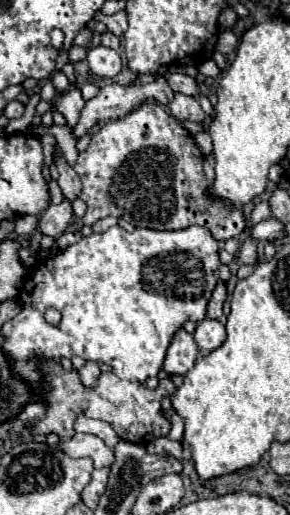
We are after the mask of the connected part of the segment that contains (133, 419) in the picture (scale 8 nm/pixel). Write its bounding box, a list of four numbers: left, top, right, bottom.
[30,358,176,446]

